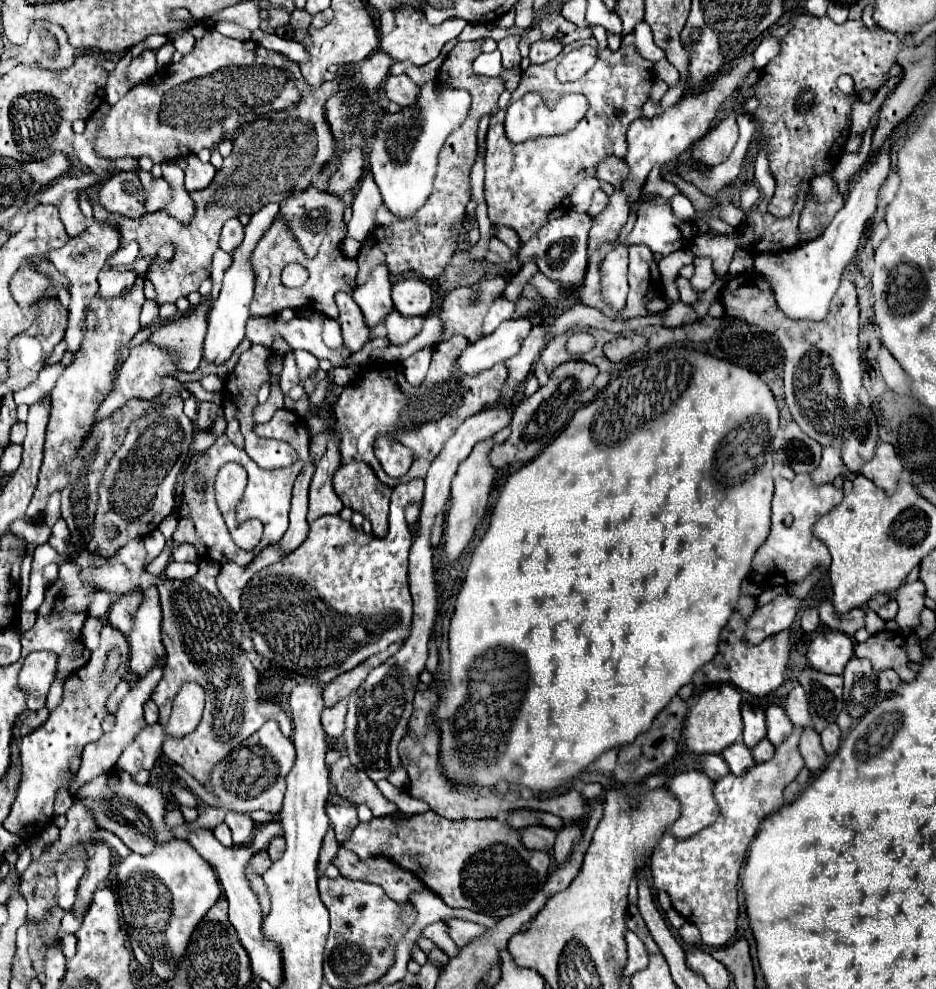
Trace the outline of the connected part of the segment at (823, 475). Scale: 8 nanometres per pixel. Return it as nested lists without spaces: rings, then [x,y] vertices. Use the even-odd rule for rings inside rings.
[[[826,447],[822,453],[820,467],[812,471],[812,479],[816,483],[832,483],[842,473],[844,473],[844,463],[840,459],[840,451],[836,447]]]

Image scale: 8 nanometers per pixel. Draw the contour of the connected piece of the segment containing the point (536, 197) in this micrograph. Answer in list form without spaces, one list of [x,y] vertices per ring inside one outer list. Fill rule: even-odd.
[[[628,33],[622,37],[622,45],[618,51],[610,51],[600,49],[598,47],[598,61],[596,65],[578,81],[574,83],[560,83],[554,75],[556,65],[558,65],[560,57],[542,63],[542,65],[530,65],[526,71],[522,71],[522,79],[518,89],[512,93],[512,101],[520,99],[522,95],[536,91],[542,95],[544,101],[554,101],[556,97],[562,97],[566,93],[582,93],[588,103],[590,109],[586,113],[586,117],[576,125],[576,129],[568,131],[566,135],[556,135],[556,137],[536,137],[530,139],[526,143],[510,143],[504,135],[504,111],[498,111],[492,115],[490,119],[490,127],[488,127],[488,135],[486,135],[486,179],[484,179],[484,199],[488,205],[488,217],[494,225],[504,225],[510,227],[518,233],[520,243],[530,241],[544,223],[548,223],[550,219],[562,217],[564,213],[568,213],[570,209],[570,193],[574,191],[574,187],[586,179],[586,177],[594,177],[596,175],[596,167],[600,165],[600,161],[604,161],[606,157],[618,157],[624,159],[626,157],[626,129],[628,125],[642,117],[642,105],[648,101],[650,97],[650,87],[654,83],[654,63],[648,59],[642,59],[640,53],[634,47],[634,33]],[[616,111],[622,111],[620,117],[616,117]]]

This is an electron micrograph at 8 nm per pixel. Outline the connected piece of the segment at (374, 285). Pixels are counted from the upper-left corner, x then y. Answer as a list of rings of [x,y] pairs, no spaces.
[[[384,265],[376,267],[366,281],[366,285],[356,287],[352,293],[352,299],[360,307],[364,321],[368,329],[372,331],[380,321],[386,319],[386,315],[392,311],[392,299],[390,299],[390,275]]]

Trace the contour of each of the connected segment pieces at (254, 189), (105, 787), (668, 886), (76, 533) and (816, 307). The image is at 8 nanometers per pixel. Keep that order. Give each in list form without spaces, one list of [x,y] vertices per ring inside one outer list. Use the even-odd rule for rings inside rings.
[[[286,59],[288,73],[298,81],[298,89],[302,91],[302,103],[288,107],[286,111],[272,113],[272,129],[260,129],[258,123],[250,123],[236,137],[232,155],[224,161],[222,169],[216,171],[214,181],[200,191],[192,191],[196,213],[188,225],[182,225],[178,219],[170,217],[164,209],[142,215],[142,219],[126,219],[122,215],[104,211],[104,207],[94,201],[94,221],[108,223],[120,231],[120,247],[130,241],[138,241],[140,253],[138,257],[150,259],[150,267],[144,277],[148,277],[157,293],[156,303],[176,303],[178,297],[186,297],[192,291],[198,291],[200,283],[210,277],[210,261],[214,251],[218,249],[220,229],[226,219],[238,217],[242,209],[236,205],[252,205],[252,213],[262,209],[266,203],[282,203],[286,201],[296,187],[306,187],[314,175],[318,175],[330,159],[336,159],[336,143],[332,131],[324,117],[326,99],[338,89],[338,83],[322,83],[318,91],[310,91],[300,75],[300,67]],[[172,243],[174,255],[172,259],[160,259],[162,245]]]
[[[108,773],[100,779],[84,785],[78,793],[78,799],[84,797],[86,807],[94,811],[94,819],[100,829],[112,831],[116,837],[120,837],[134,853],[150,853],[156,849],[156,845],[172,841],[174,833],[166,825],[166,799],[162,797],[160,789],[154,789],[150,785],[138,785],[130,775],[126,773]]]
[[[796,727],[778,749],[774,759],[754,765],[746,775],[726,775],[716,781],[714,795],[720,805],[720,817],[710,827],[698,831],[688,839],[676,839],[665,833],[652,855],[650,871],[652,883],[658,891],[670,895],[672,907],[702,933],[702,943],[708,947],[724,947],[736,935],[738,921],[738,873],[744,865],[746,851],[758,831],[762,819],[784,805],[782,791],[792,783],[798,771],[804,767],[804,759],[798,751],[798,739],[802,729]]]
[[[130,399],[122,409],[114,411],[108,419],[96,423],[92,437],[86,441],[86,445],[82,447],[82,451],[78,453],[78,457],[72,463],[72,473],[70,473],[70,483],[66,485],[66,489],[62,491],[62,519],[66,521],[68,529],[70,529],[70,539],[74,543],[74,551],[68,555],[50,555],[50,547],[38,547],[34,551],[34,573],[40,573],[40,569],[48,563],[66,563],[66,561],[74,561],[78,557],[78,551],[82,547],[86,547],[86,543],[92,539],[92,529],[94,529],[94,513],[96,513],[96,505],[98,505],[98,485],[102,481],[102,475],[106,471],[108,461],[112,459],[112,455],[120,449],[126,429],[130,427],[130,423],[134,419],[138,419],[142,413],[146,413],[152,407],[150,401],[140,401],[140,399]]]
[[[886,143],[882,151],[876,153],[876,157],[872,157],[870,163],[866,163],[860,169],[860,173],[854,177],[844,207],[836,213],[836,217],[832,219],[832,223],[828,225],[822,237],[808,243],[798,243],[788,251],[760,253],[754,257],[756,271],[770,283],[770,289],[774,291],[774,303],[786,317],[800,319],[800,321],[802,319],[822,321],[828,315],[830,301],[840,285],[840,277],[846,271],[846,267],[852,263],[864,227],[876,211],[878,189],[884,183],[890,169],[888,149],[890,143]]]

